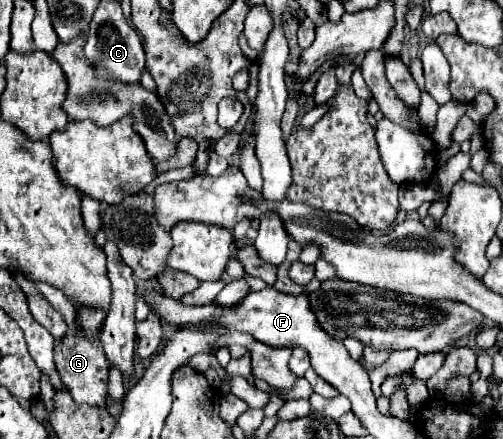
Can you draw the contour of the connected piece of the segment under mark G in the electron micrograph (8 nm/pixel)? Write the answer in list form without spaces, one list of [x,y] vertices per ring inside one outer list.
[[[66,333],[62,339],[54,341],[54,363],[56,371],[60,375],[60,381],[64,381],[64,387],[70,391],[72,399],[76,403],[86,403],[86,405],[96,405],[102,407],[106,403],[106,385],[108,385],[108,359],[104,357],[104,351],[100,349],[98,343],[92,339],[80,337],[76,333]]]

